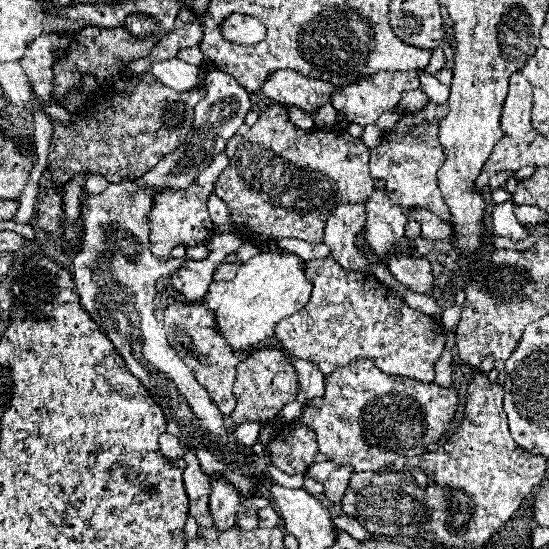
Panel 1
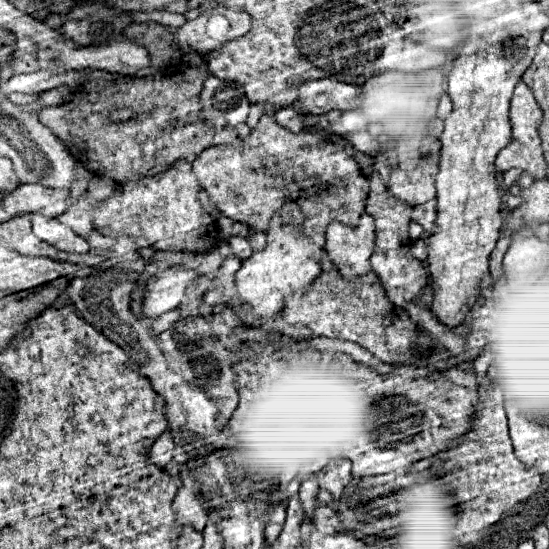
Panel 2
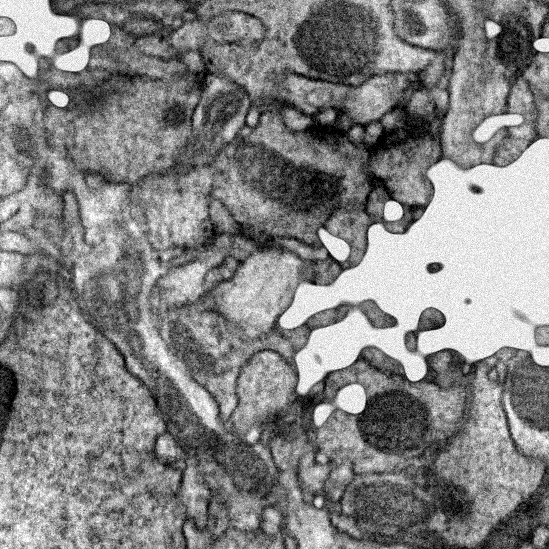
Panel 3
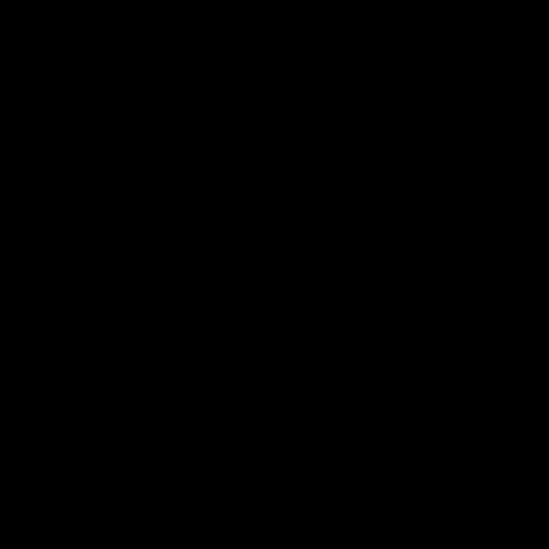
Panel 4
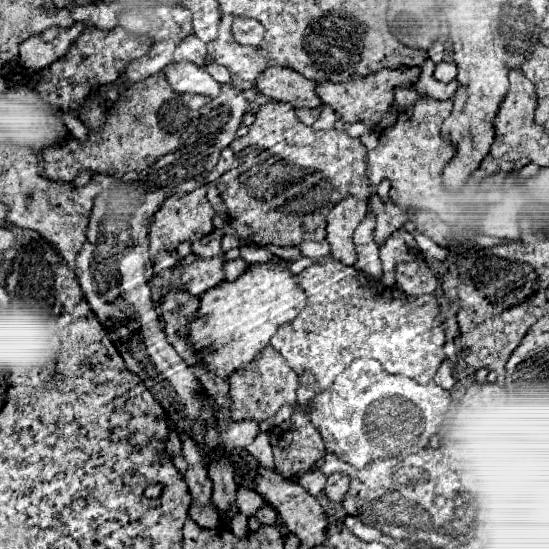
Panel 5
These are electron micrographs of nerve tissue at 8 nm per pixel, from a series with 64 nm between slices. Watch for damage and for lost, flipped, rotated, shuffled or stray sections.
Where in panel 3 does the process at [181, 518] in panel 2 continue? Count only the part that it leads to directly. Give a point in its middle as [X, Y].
[195, 494]

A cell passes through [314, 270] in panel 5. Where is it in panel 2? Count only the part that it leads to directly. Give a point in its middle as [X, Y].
[357, 309]

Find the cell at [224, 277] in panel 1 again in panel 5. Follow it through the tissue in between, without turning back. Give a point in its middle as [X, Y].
[233, 269]

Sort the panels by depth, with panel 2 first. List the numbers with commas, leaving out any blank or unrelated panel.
2, 3, 1, 5

